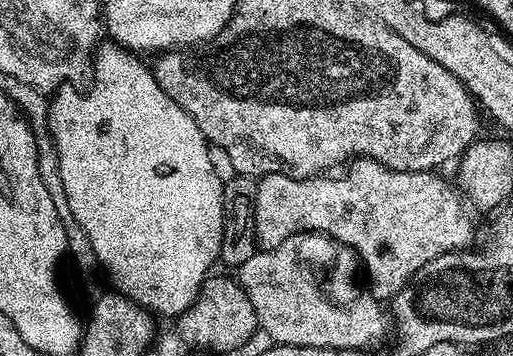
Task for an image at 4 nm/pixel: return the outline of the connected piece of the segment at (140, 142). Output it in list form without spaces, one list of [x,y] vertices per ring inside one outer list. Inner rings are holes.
[[[113,43],[99,44],[98,54],[95,52],[92,57],[92,74],[94,82],[90,90],[81,97],[74,87],[62,87],[53,94],[54,102],[50,105],[50,137],[54,140],[54,153],[60,171],[60,179],[64,183],[64,195],[68,199],[68,207],[72,207],[72,215],[76,215],[76,223],[88,235],[88,243],[92,243],[92,251],[98,257],[99,266],[108,276],[114,280],[113,288],[123,293],[129,301],[134,301],[143,309],[159,318],[181,317],[189,305],[198,297],[198,290],[202,288],[202,282],[206,280],[210,269],[219,260],[222,252],[222,224],[224,223],[224,207],[222,206],[222,187],[224,182],[216,177],[209,159],[211,144],[196,127],[192,115],[184,111],[172,98],[165,93],[156,83],[153,68],[146,65],[141,56],[135,55],[131,50],[123,49],[121,45]]]

